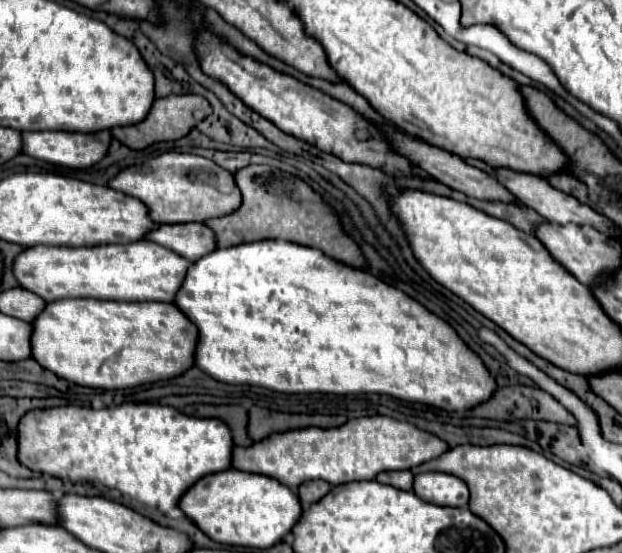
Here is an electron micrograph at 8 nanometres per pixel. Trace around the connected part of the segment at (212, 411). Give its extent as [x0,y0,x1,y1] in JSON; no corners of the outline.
[198,405,252,445]

